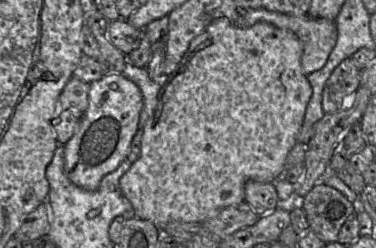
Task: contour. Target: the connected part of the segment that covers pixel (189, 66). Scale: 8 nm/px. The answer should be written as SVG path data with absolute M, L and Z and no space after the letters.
M227 18L214 20L206 30L193 39L177 69L167 77L160 89L153 116L144 127L141 155L131 168L120 178L120 188L134 209L136 218L150 221L162 232L162 228L172 221L202 223L221 209L245 201L245 184L248 180L270 183L282 174L287 157L296 143L312 96L312 86L301 65L303 43L290 30L280 29L268 22L258 22L249 28L239 28Z

